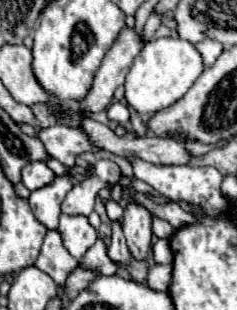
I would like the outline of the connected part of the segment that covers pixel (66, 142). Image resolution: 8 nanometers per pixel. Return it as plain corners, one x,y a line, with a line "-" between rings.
50,126
38,130
38,138
44,142
48,154
68,168
74,166
74,158
78,154
100,152
100,148
96,148
96,144
88,140
88,134
82,128

